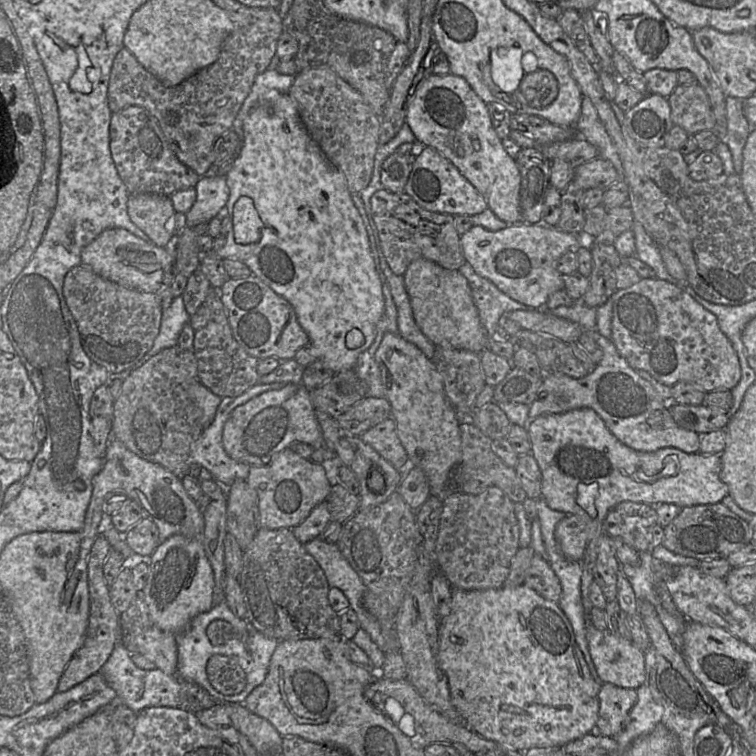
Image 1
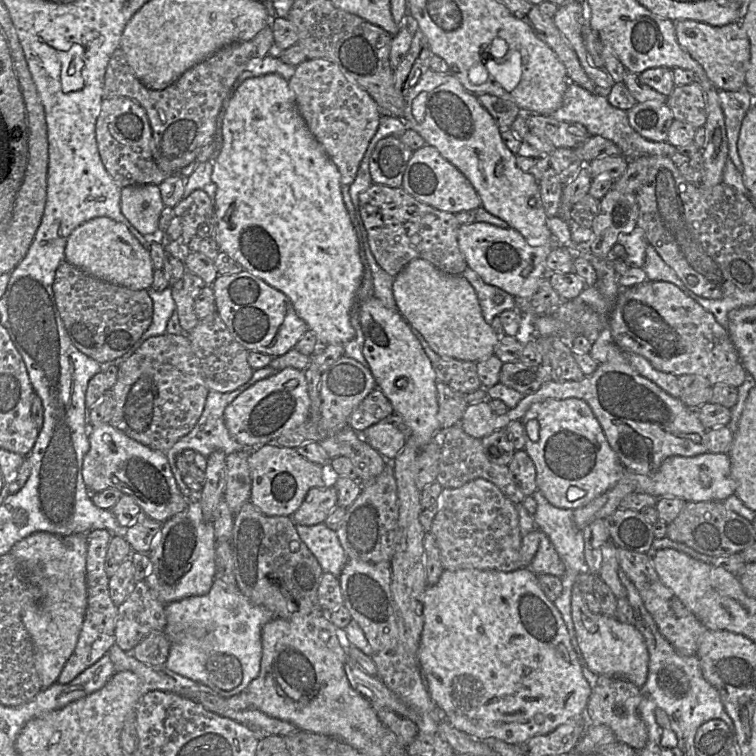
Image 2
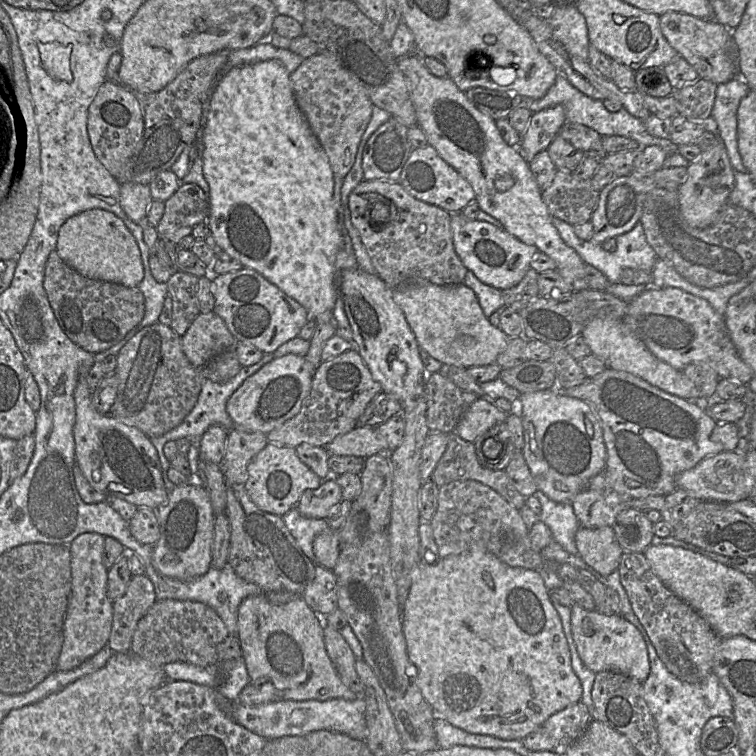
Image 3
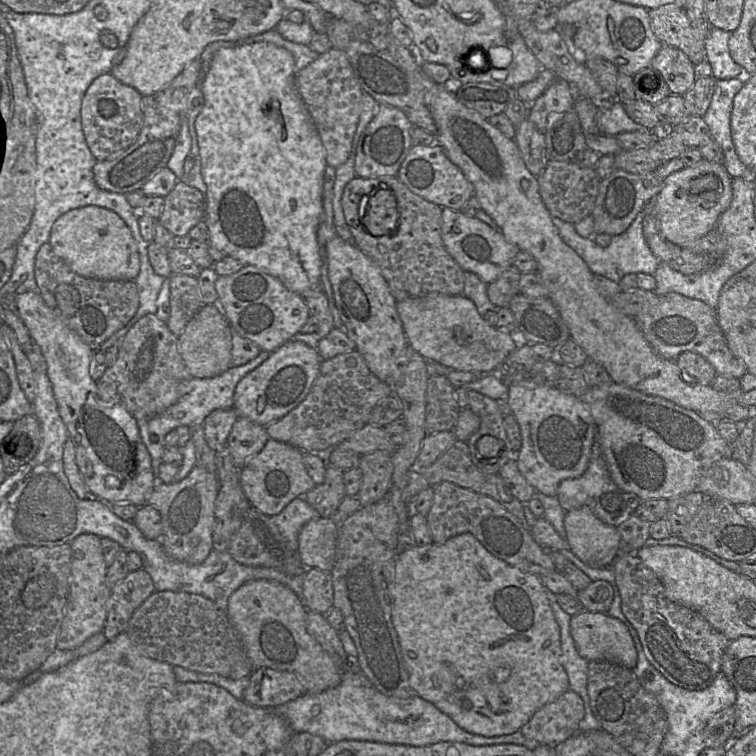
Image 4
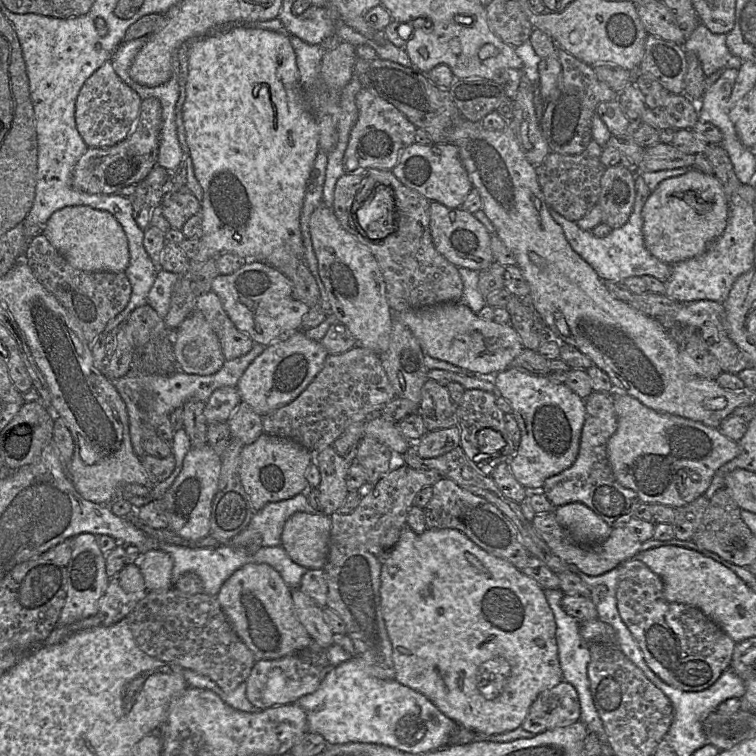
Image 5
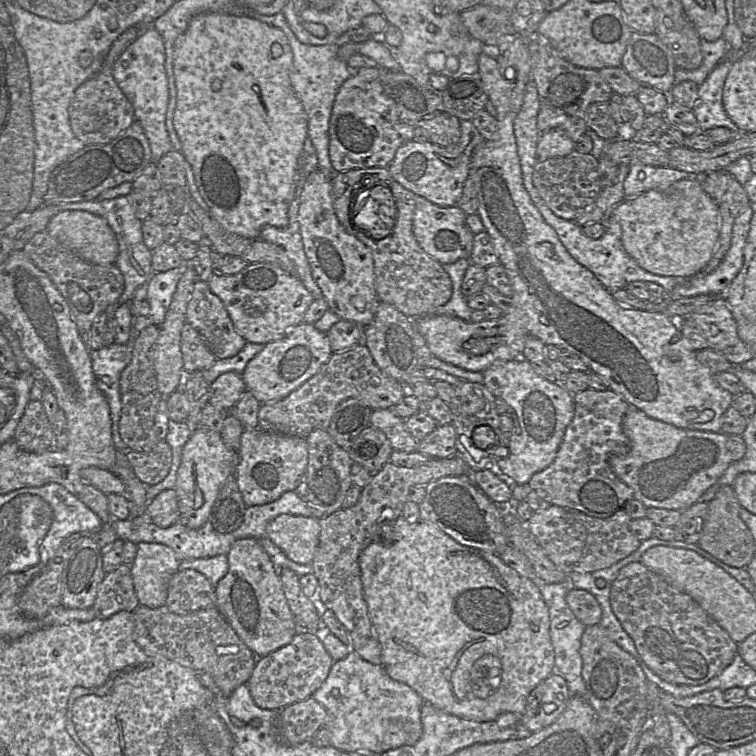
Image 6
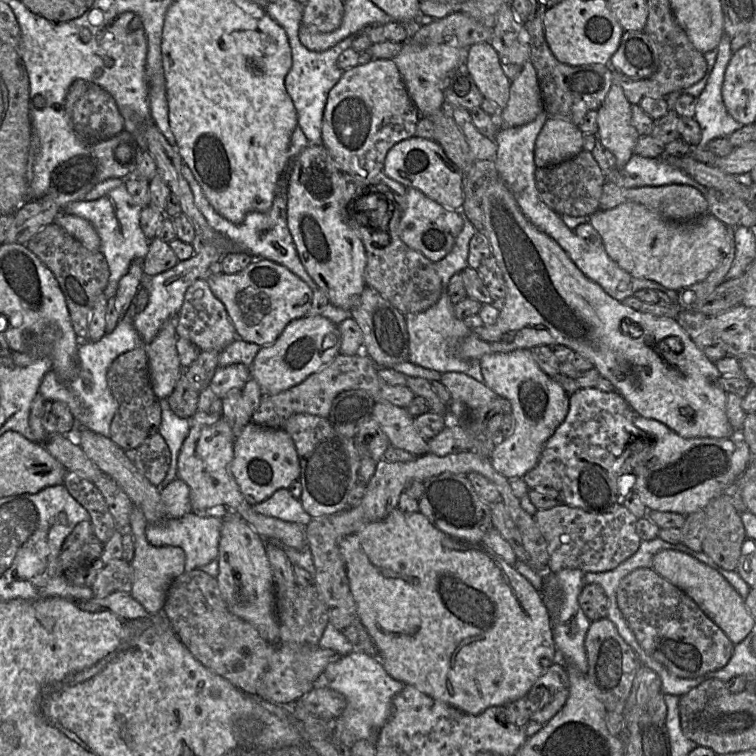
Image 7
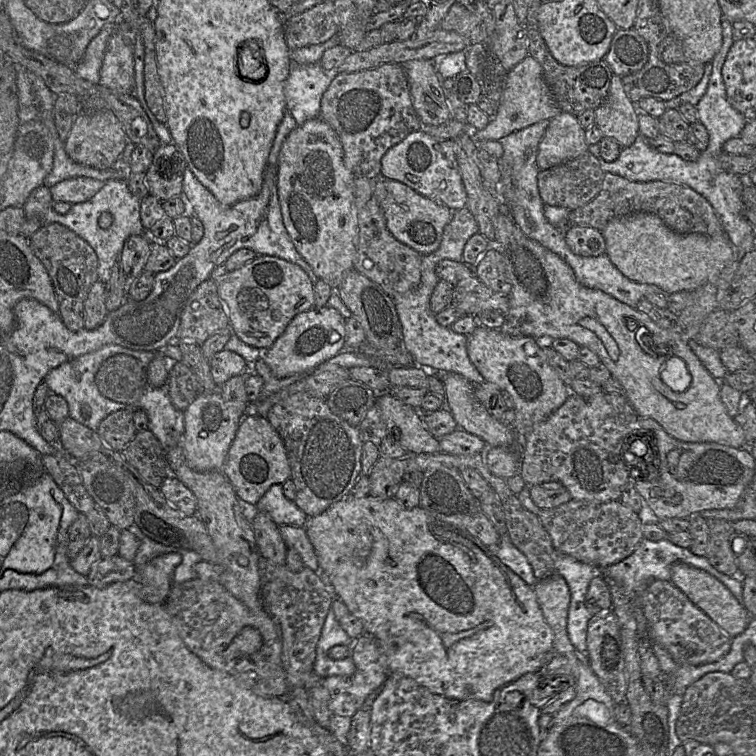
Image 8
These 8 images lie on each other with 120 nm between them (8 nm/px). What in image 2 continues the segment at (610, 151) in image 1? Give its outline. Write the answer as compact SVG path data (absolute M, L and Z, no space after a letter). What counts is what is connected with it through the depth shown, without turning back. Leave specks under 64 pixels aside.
M568 84L561 106L550 116L559 121L583 125L590 136L601 136L615 143L621 155L629 161L640 156L661 155L671 157L677 148L667 141L654 142L643 138L629 124L627 112L613 107L606 99L607 93L593 93L574 84Z

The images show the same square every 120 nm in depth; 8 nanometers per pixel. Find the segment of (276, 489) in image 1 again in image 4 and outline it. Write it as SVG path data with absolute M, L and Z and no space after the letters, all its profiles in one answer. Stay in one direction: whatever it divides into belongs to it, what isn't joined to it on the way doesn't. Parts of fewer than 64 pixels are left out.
M269 438L263 449L239 468L240 484L250 504L261 513L279 514L293 499L303 497L316 486L303 463L303 451Z

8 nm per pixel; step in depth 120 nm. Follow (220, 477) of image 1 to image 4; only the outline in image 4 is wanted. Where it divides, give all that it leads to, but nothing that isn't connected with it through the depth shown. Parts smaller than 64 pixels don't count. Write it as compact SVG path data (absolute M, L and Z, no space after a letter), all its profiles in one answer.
M261 350L257 357L244 365L230 366L221 374L211 378L190 378L181 384L179 400L163 412L155 415L148 421L148 427L152 433L150 438L153 442L163 443L165 435L175 430L178 426L192 427L202 425L205 418L214 410L231 409L234 406L233 396L237 383L250 371L262 364L272 351Z

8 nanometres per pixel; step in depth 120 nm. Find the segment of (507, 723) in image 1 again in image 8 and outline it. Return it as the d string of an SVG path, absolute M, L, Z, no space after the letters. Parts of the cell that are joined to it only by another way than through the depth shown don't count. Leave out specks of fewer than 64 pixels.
M351 494L334 503L323 513L309 517L305 530L312 543L320 567L320 573L331 585L335 596L342 600L350 612L360 619L365 632L375 635L384 643L388 674L398 672L412 678L430 692L449 699L492 701L495 691L521 676L539 671L553 653L553 632L544 619L535 591L517 574L505 566L481 541L449 523L437 519L431 512L417 506L407 509L395 498L379 499L371 495L355 498Z

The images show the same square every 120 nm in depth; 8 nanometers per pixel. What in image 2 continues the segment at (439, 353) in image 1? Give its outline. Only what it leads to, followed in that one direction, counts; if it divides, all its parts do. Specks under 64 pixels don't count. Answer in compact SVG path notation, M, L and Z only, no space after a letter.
M442 358L432 364L437 380L465 395L482 387L477 374L477 362Z

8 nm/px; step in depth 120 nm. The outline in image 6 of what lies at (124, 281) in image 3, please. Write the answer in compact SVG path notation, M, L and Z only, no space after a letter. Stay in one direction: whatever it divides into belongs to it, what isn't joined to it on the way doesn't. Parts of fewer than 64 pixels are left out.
M64 210L50 219L46 231L88 262L99 265L115 264L119 253L118 241L107 221L100 216L82 210Z

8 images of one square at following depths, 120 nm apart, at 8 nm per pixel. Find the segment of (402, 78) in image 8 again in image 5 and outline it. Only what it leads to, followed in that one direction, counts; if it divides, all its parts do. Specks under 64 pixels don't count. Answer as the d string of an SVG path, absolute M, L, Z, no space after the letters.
M362 88L358 92L356 104L358 118L351 129L343 157L345 172L353 173L370 168L392 171L404 149L416 142L417 127L393 104L370 89Z

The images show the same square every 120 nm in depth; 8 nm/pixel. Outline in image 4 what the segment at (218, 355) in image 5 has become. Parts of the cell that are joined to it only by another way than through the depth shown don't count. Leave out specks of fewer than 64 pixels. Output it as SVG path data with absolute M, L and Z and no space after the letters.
M219 303L204 304L178 336L178 350L194 378L215 377L232 366L232 327Z

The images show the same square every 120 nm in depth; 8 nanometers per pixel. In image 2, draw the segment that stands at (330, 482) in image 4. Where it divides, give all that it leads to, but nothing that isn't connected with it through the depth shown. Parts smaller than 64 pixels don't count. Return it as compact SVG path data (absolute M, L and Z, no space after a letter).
M335 487L312 488L304 501L290 517L295 525L313 526L324 523L329 514L338 505Z

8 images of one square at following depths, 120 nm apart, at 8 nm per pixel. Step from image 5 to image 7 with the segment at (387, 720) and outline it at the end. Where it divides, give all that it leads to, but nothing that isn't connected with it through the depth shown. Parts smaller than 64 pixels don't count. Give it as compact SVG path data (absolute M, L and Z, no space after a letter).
M330 622L326 625L318 646L335 650L342 656L340 660L330 663L315 681L315 687L330 688L346 699L346 707L336 720L335 734L349 747L358 740L374 742L391 715L394 696L402 691L405 684L391 677L378 657L357 650Z

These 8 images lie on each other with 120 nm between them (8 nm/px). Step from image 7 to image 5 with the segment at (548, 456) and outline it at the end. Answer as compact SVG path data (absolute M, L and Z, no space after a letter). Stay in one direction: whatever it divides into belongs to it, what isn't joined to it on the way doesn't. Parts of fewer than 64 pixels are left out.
M595 391L585 399L586 416L577 458L569 468L547 478L542 486L554 507L573 502L583 503L611 527L621 525L633 517L633 512L642 503L634 490L617 481L608 459L608 441L618 428L613 400L613 392Z

